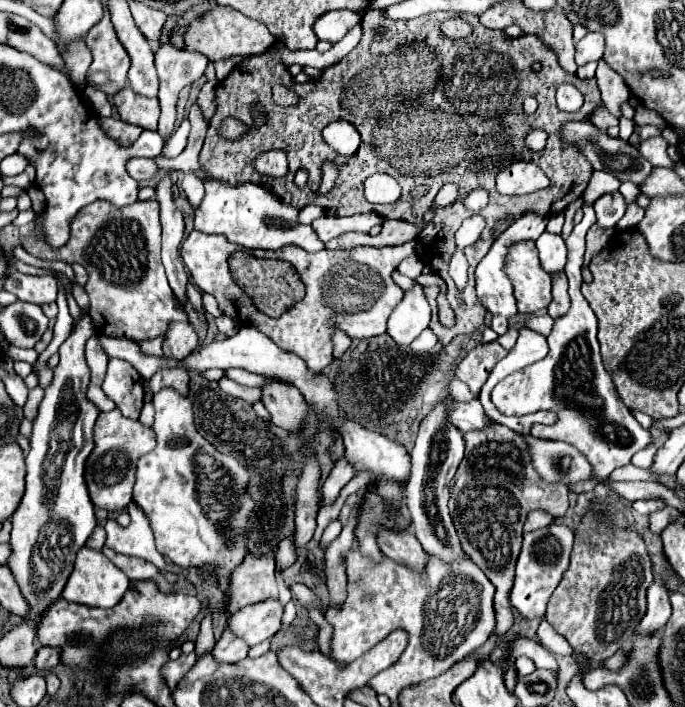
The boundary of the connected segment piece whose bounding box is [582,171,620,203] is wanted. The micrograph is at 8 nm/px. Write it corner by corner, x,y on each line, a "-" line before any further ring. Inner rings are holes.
594,171
586,191
584,191
584,201
586,203
594,203
598,197
602,197
604,193
610,193
610,191
618,191
620,187
620,181
608,173
608,171

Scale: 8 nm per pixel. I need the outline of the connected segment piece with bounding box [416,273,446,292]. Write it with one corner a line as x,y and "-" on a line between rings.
430,273
427,275
421,274
420,277
416,277
416,283
418,283
418,285
422,285
422,287
432,285
439,286
441,292
444,292
446,286
442,278
439,275
436,275
436,273

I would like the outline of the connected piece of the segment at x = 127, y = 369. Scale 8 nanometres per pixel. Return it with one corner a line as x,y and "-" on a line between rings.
110,359
102,391
116,403
120,413
132,421
140,417
142,411
142,377
138,371
122,361
122,359

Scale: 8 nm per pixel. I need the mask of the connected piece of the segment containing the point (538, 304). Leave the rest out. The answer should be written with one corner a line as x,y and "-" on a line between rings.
520,241
510,247
506,273
514,283
520,313
536,313
550,305
552,279
538,263
534,241

